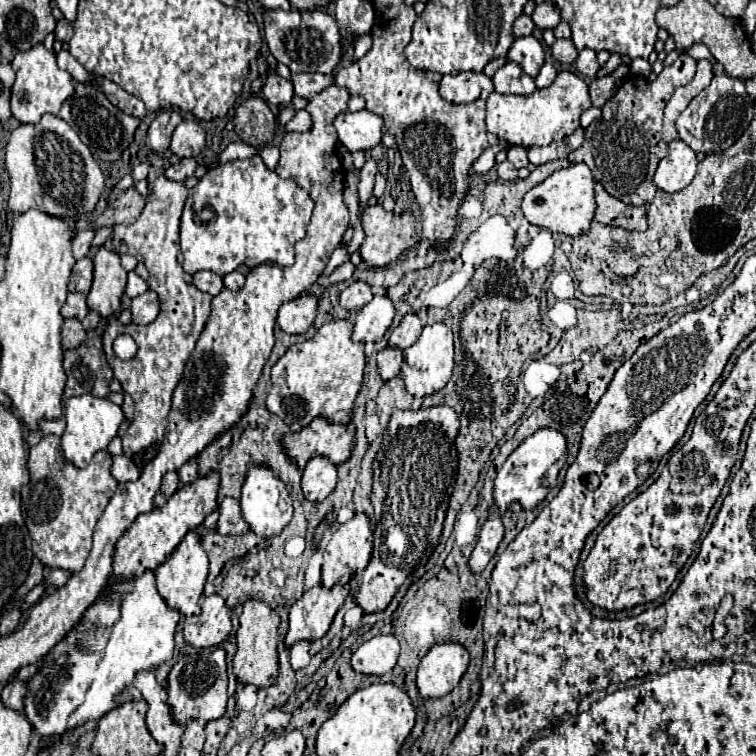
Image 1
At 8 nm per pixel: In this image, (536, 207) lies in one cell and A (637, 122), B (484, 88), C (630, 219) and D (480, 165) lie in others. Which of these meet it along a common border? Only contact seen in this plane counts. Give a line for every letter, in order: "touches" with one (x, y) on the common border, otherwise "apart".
A: touches (587, 167)
B: apart
C: touches (595, 201)
D: apart

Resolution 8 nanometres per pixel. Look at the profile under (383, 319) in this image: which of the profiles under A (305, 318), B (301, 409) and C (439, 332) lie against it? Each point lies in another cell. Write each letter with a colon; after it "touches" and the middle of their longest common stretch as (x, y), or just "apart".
A: apart
B: touches (352, 339)
C: apart

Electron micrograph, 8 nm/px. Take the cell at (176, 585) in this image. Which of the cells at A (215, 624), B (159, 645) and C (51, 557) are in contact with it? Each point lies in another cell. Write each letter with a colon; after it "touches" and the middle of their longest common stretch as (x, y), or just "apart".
A: touches (199, 612)
B: touches (163, 598)
C: apart

